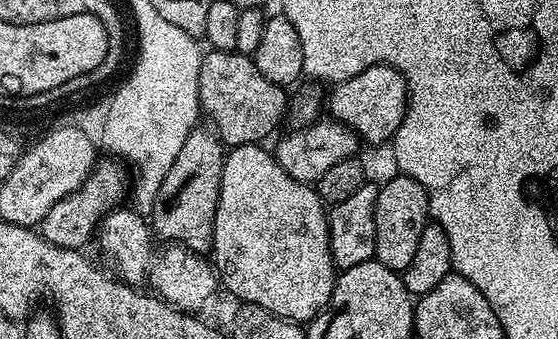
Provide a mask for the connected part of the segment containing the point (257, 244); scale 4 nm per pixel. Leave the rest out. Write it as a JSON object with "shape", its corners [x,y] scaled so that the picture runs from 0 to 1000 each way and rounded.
{"shape":[[[425,425],[403,457],[376,755],[400,847],[403,838],[423,861],[425,888],[461,897],[484,926],[525,950],[557,950],[588,906],[606,811],[591,749],[581,593],[561,546],[520,525],[493,457],[466,425]]]}

